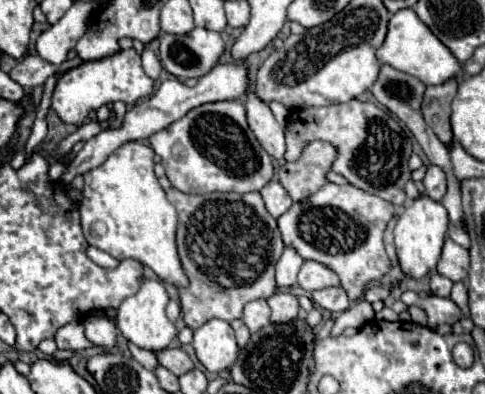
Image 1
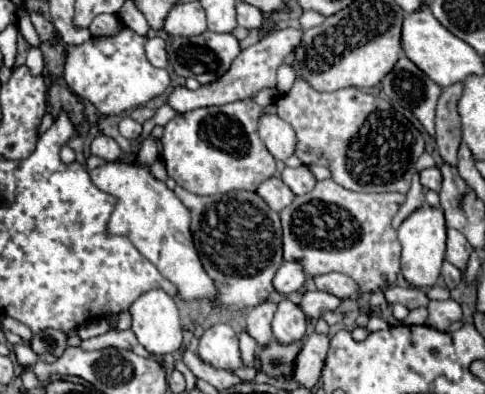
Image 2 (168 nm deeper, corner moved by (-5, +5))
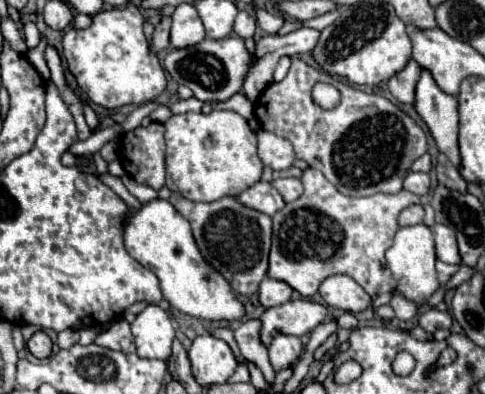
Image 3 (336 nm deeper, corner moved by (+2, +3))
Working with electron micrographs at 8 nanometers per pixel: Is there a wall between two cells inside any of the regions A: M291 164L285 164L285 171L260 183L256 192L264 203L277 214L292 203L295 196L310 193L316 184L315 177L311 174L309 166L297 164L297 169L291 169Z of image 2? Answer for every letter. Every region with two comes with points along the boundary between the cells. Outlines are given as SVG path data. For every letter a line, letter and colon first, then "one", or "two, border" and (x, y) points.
A: two, border (278, 174), (282, 182), (296, 195)

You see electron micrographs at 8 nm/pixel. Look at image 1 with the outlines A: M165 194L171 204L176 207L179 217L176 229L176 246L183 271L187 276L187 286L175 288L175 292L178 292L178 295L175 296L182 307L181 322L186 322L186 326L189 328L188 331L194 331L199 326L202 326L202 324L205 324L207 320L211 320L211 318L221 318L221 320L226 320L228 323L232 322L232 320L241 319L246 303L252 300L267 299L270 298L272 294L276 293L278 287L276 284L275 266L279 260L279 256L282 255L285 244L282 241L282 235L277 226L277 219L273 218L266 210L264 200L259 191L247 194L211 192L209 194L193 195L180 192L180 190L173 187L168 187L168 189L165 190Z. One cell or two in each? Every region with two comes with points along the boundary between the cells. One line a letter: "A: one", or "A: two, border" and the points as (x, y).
A: one

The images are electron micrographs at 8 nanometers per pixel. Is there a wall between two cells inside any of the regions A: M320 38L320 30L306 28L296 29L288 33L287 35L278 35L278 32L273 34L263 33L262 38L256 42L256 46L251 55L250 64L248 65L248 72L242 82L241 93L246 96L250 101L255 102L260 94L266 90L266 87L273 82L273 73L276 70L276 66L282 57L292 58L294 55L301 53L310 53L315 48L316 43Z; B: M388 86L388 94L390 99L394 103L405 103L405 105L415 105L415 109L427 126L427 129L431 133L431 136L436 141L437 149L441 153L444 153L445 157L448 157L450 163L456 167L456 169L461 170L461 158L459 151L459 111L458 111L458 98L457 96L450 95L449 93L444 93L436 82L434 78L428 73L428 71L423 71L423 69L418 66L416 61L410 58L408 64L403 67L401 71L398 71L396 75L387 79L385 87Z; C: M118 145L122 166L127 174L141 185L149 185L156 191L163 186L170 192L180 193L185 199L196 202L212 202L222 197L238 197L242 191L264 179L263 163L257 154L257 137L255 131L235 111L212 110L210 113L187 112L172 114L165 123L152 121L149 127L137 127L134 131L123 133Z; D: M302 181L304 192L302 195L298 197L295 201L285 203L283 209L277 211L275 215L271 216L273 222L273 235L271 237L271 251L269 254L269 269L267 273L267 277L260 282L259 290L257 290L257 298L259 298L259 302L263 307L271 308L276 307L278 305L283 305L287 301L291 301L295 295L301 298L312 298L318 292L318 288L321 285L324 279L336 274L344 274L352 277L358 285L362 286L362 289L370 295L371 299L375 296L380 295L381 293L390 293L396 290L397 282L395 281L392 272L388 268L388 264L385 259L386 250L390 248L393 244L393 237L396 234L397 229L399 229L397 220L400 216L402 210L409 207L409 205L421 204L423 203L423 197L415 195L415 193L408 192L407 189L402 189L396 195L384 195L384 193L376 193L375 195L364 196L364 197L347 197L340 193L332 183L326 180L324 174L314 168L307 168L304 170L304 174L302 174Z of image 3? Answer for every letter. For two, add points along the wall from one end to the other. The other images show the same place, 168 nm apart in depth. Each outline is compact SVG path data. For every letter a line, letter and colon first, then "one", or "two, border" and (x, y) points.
A: one
B: two, border (422, 70), (415, 84), (415, 104)
C: two, border (163, 124), (164, 155), (165, 185)
D: two, border (267, 276), (284, 280), (296, 294)

